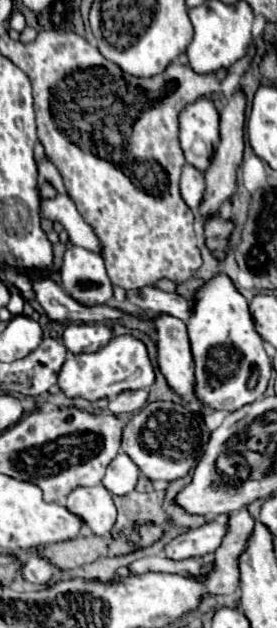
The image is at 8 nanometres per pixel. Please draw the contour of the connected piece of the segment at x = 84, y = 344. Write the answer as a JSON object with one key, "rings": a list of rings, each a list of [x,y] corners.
{"rings":[[[69,324],[61,336],[65,348],[73,354],[97,352],[111,340],[111,328],[103,324]]]}

